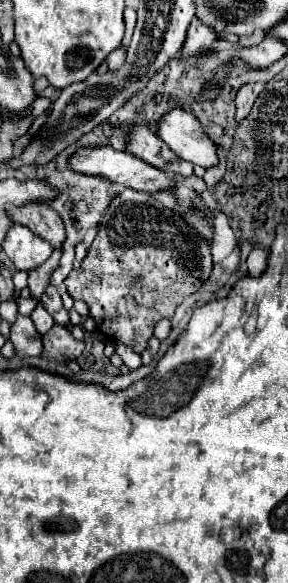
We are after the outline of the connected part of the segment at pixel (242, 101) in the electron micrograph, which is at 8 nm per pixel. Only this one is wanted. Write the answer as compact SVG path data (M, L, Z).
M263 82L241 86L241 90L237 92L237 98L235 98L235 104L237 104L237 114L235 114L235 118L237 118L237 122L241 122L243 118L249 116L251 108L253 108L253 102L255 102L255 98L259 96L259 92L261 92L263 88L265 88Z

